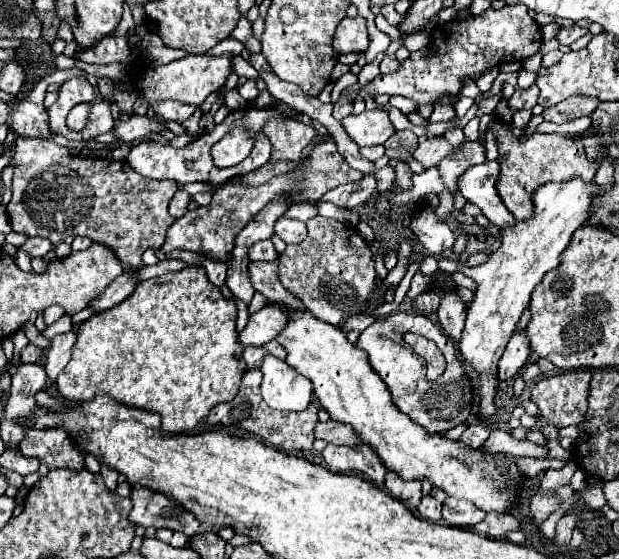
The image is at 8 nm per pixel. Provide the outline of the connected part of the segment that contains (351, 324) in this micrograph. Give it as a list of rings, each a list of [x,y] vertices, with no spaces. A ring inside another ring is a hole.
[[[351,316],[351,318],[347,318],[345,320],[345,324],[343,326],[337,326],[339,330],[343,330],[343,332],[351,332],[351,330],[357,330],[357,332],[361,332],[361,330],[365,330],[371,322],[375,322],[377,318],[375,316]]]

